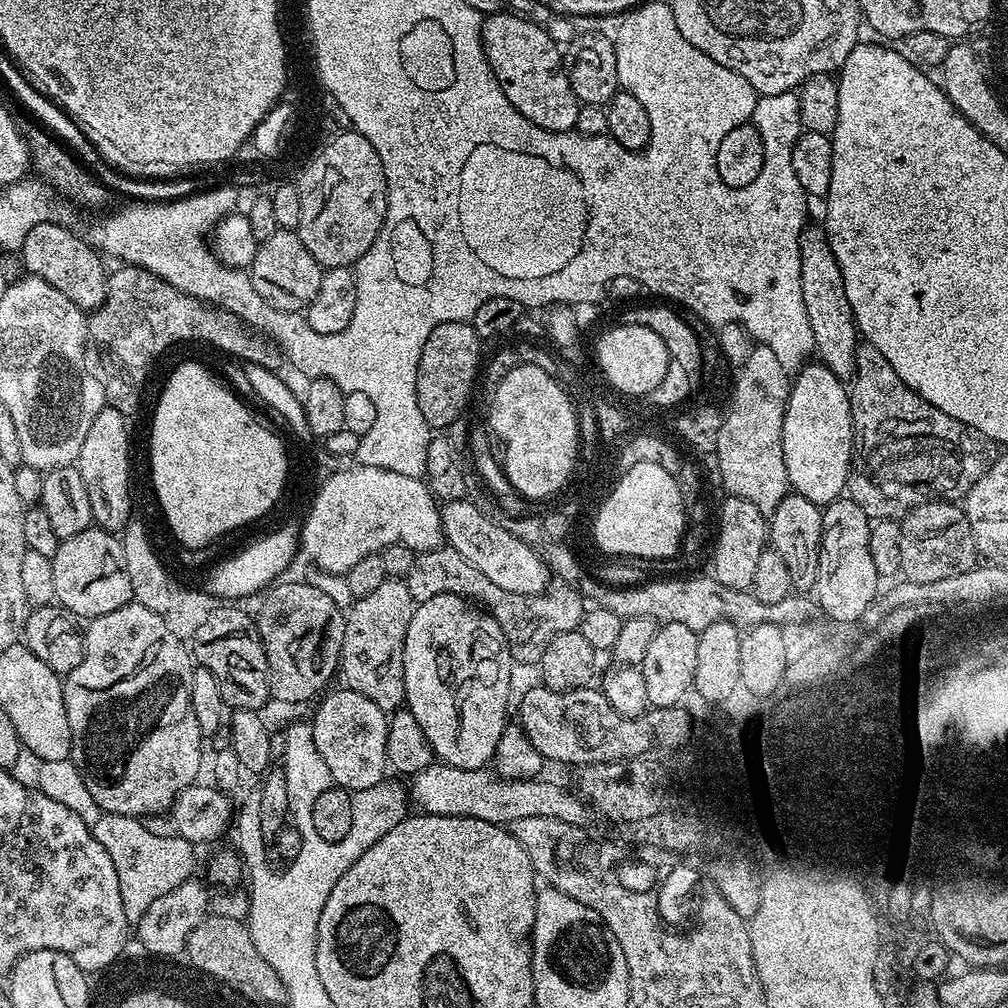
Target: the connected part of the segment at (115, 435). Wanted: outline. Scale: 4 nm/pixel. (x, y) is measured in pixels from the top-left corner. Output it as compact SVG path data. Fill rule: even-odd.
M105 406L90 422L86 442L74 467L80 472L90 498L93 521L113 534L123 533L132 514L132 452L128 449L129 421L118 410Z

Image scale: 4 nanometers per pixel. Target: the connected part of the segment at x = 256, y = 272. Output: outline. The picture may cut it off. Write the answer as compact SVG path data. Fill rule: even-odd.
M279 228L257 245L257 250L250 269L254 282L254 290L261 301L264 300L272 308L277 308L280 314L300 314L307 309L308 304L318 294L318 286L322 286L325 269L310 254L310 250L302 244L298 232L293 229Z

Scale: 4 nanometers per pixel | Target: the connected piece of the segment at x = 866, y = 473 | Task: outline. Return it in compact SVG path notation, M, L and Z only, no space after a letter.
M860 342L857 346L856 365L850 377L848 401L852 407L854 455L852 458L852 470L848 474L846 492L851 500L858 502L858 506L862 506L862 510L866 510L866 514L872 520L894 520L900 518L910 511L911 508L918 507L928 501L963 501L969 490L974 486L974 482L978 482L978 478L982 478L982 474L986 474L986 470L990 470L990 466L997 458L998 445L996 441L986 434L982 434L977 428L971 428L962 422L958 422L958 418L950 418L950 414L942 414L942 410L938 410L938 406L930 406L930 402L926 402L926 398L922 398L917 392L910 390L910 386L906 386L906 382L902 382L902 378L898 378L898 374L894 374L894 366L890 366L890 362L886 362L886 358L882 358L882 350L878 350L873 344Z

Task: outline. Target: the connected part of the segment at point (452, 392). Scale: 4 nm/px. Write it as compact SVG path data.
M463 320L442 322L430 330L426 346L422 346L422 358L418 358L418 406L429 429L444 430L468 408L472 387L477 387L482 369L476 365L476 335L471 323Z

